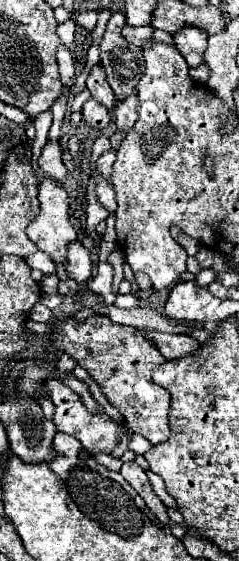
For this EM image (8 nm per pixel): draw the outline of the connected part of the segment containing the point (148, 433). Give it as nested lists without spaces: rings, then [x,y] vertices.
[[[92,314],[86,320],[76,320],[72,316],[54,324],[50,332],[50,342],[58,350],[72,356],[92,376],[106,400],[118,408],[124,418],[124,424],[134,434],[142,434],[152,444],[170,438],[170,394],[168,390],[152,382],[152,370],[160,366],[166,358],[160,356],[152,340],[146,340],[146,336],[138,328],[114,324],[108,316],[100,314]]]

